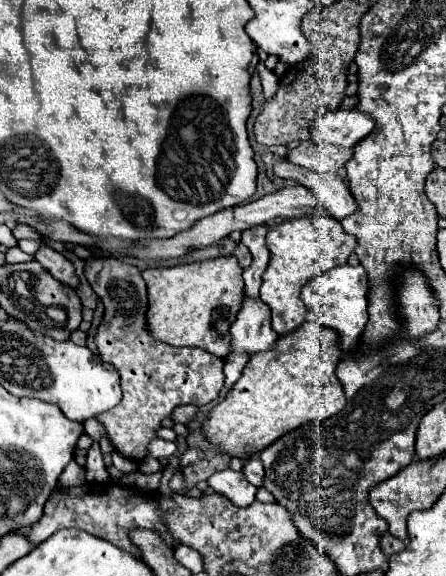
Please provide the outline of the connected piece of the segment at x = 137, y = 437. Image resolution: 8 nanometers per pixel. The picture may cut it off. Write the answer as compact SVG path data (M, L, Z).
M92 258L86 262L84 276L104 304L104 318L96 332L98 354L112 364L122 378L122 400L96 420L106 428L114 450L124 458L142 462L148 456L148 444L172 410L184 404L204 406L212 402L224 386L224 360L200 348L176 348L156 340L148 332L146 282L140 270L118 258Z

